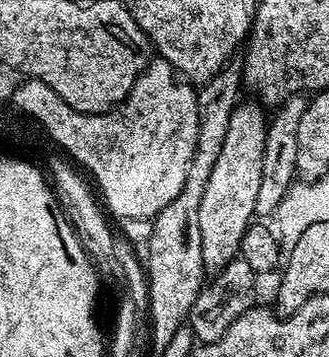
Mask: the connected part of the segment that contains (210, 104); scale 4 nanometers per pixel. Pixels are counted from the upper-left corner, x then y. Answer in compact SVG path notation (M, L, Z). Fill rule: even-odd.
M239 62L225 63L210 81L199 84L196 92L198 101L198 141L194 145L194 157L190 161L190 169L186 169L186 185L182 185L182 193L166 205L151 220L152 236L148 239L148 261L146 257L146 276L148 286L148 310L152 335L159 341L167 341L174 337L174 333L181 327L179 323L164 323L164 261L170 259L170 247L174 241L180 241L182 247L194 247L196 253L202 253L202 232L198 229L198 205L202 202L202 193L206 190L206 181L210 181L210 172L214 169L214 161L218 161L218 152L226 137L226 128L230 125L230 113L234 113L237 103L241 102L243 72ZM180 215L182 215L182 229L180 229Z

